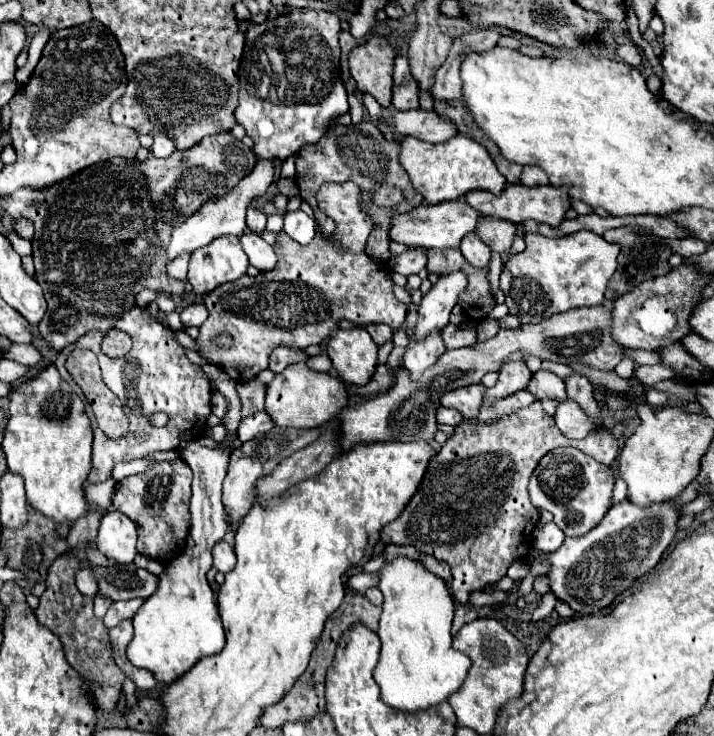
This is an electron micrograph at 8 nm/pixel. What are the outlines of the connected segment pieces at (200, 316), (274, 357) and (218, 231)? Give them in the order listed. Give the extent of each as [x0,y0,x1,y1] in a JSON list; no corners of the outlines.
[[181,304,207,328],[269,348,307,374],[167,160,273,262]]

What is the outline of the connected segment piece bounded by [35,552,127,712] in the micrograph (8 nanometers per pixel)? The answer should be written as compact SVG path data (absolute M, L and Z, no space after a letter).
M61 554L51 568L47 570L47 590L39 598L39 608L35 610L37 622L59 636L65 648L67 662L85 678L93 706L99 710L113 712L117 708L121 688L125 682L125 672L115 664L111 642L109 642L109 628L103 624L101 618L93 614L93 598L83 596L75 586L75 572L79 570L79 560L73 554Z

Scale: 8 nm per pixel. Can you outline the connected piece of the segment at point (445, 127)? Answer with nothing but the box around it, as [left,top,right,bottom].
[391,110,457,144]

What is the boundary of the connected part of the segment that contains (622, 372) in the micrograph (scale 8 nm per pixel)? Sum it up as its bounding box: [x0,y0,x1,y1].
[615,358,635,378]

